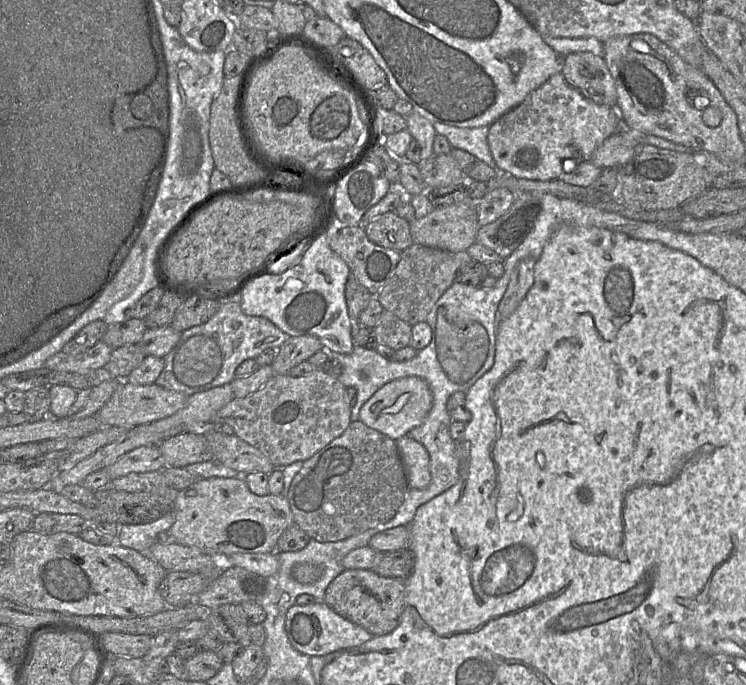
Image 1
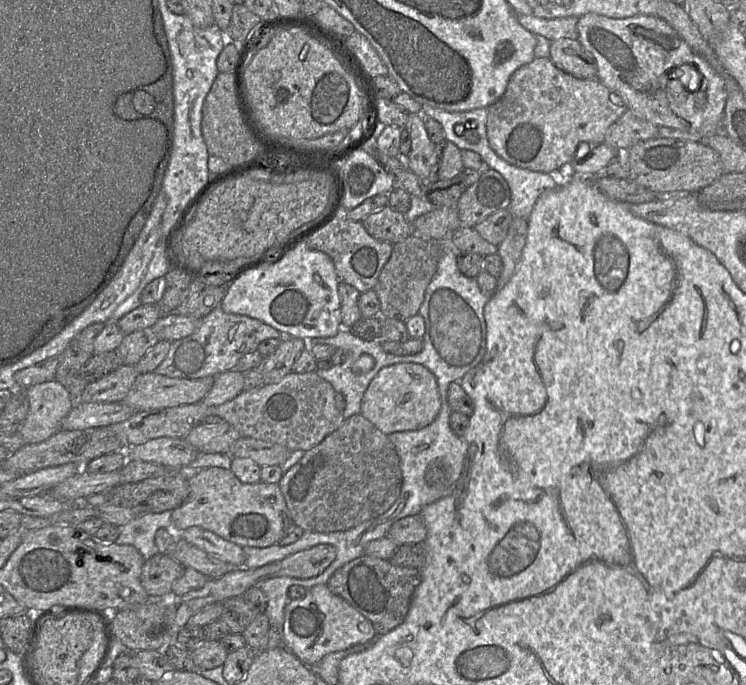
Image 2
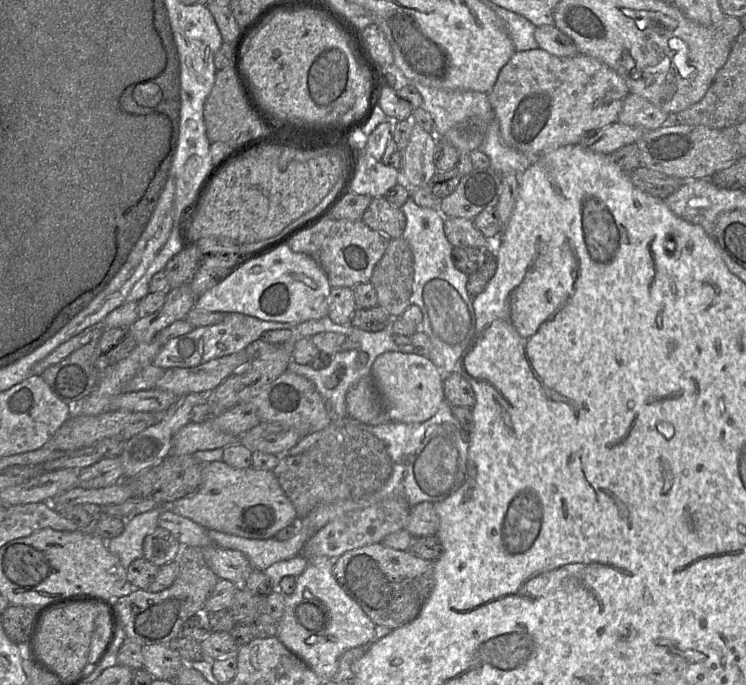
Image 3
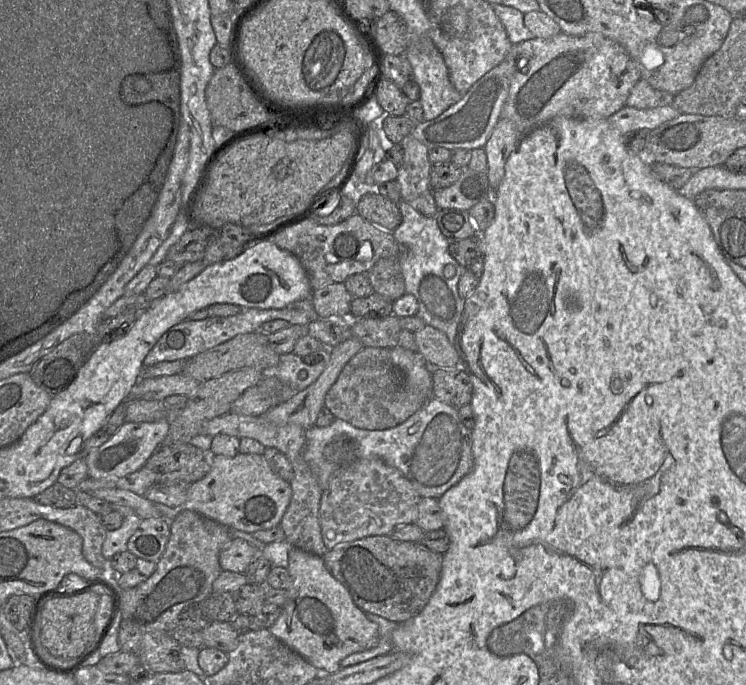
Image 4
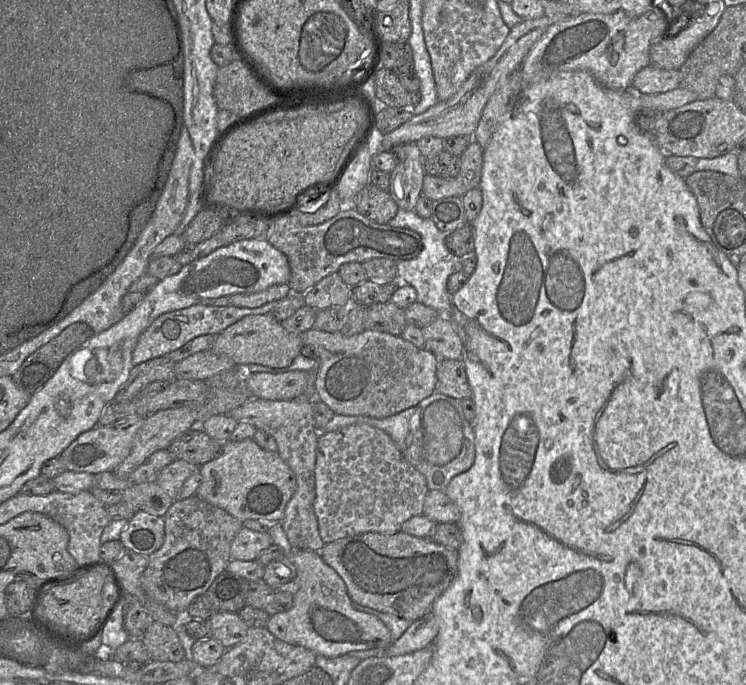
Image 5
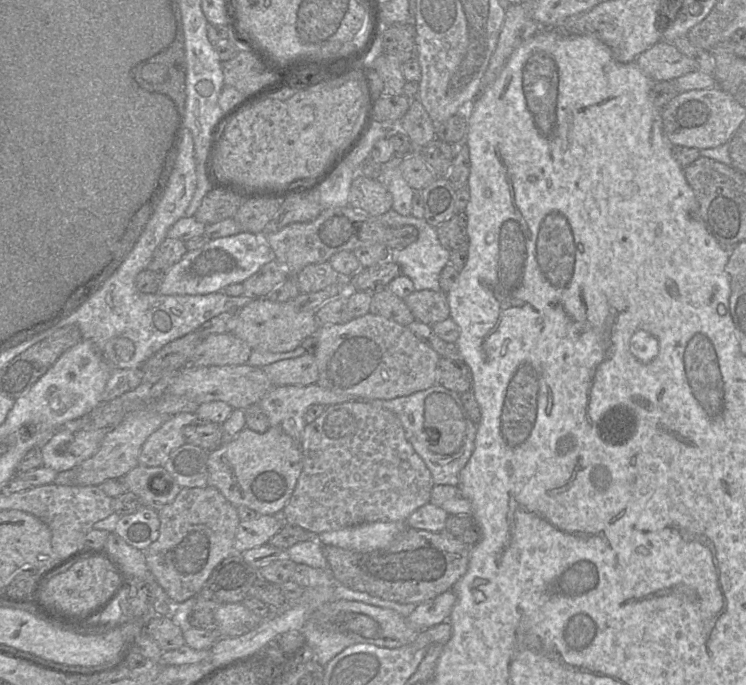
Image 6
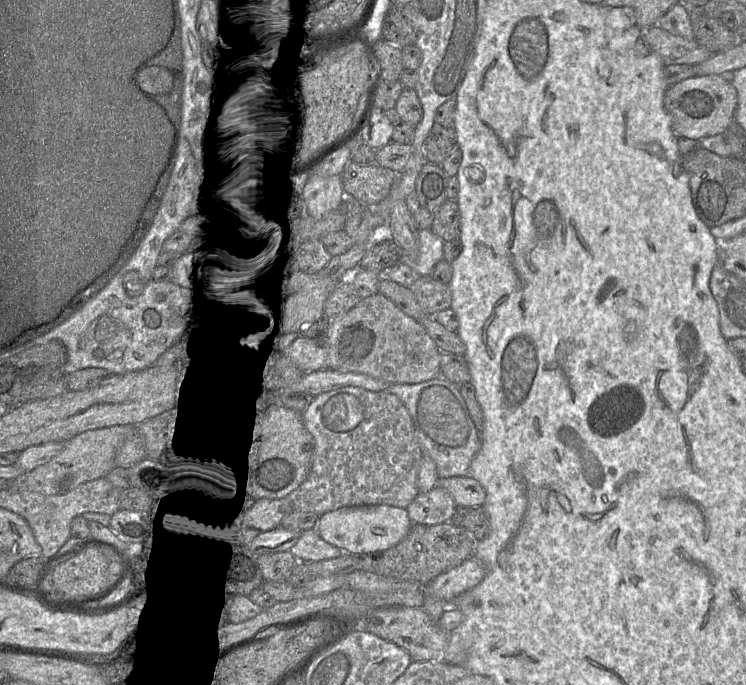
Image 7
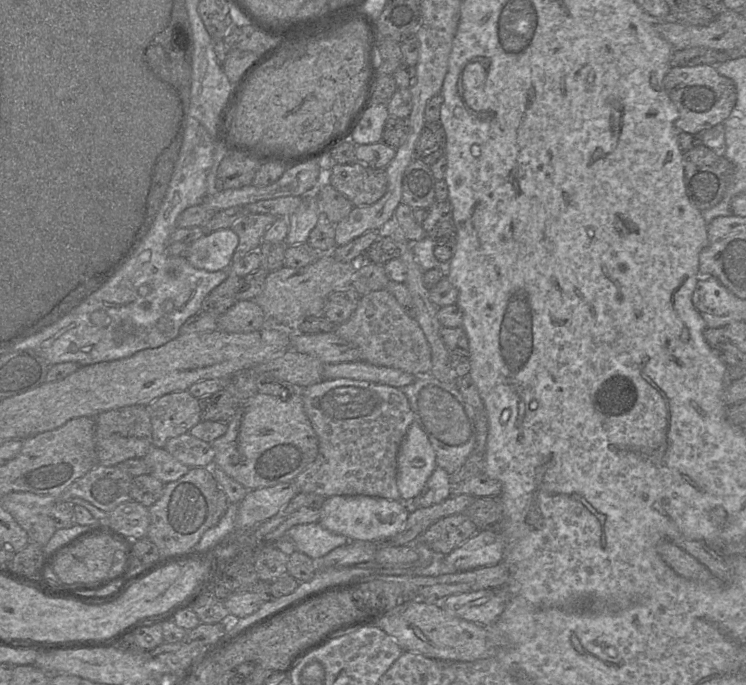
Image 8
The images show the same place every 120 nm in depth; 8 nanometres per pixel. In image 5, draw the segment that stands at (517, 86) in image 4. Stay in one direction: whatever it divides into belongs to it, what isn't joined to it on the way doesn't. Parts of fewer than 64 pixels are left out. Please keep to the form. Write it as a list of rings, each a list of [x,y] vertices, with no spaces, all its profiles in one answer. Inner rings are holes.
[[[654,6],[654,11],[638,17],[631,17],[624,11],[582,13],[554,22],[532,46],[521,65],[522,91],[530,83],[567,71],[586,71],[611,90],[632,90],[635,75],[651,64],[651,45],[667,33],[666,16],[662,12]]]

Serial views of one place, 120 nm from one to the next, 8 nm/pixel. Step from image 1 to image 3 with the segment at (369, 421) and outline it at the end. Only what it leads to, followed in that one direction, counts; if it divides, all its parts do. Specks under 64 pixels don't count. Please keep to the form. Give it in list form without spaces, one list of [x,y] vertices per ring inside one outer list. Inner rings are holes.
[[[401,351],[382,353],[372,365],[371,376],[390,422],[424,422],[436,414],[445,399],[443,374],[429,358],[420,354]]]

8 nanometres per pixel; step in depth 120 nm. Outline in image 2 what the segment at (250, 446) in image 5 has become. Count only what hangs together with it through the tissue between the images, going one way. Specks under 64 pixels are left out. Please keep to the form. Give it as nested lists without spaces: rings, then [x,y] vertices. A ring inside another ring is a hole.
[[[208,467],[188,476],[190,493],[187,500],[172,511],[172,526],[174,531],[182,531],[192,526],[199,526],[209,530],[221,538],[240,547],[268,547],[280,542],[292,527],[296,526],[292,520],[285,498],[276,483],[248,484],[241,482],[231,469]]]

